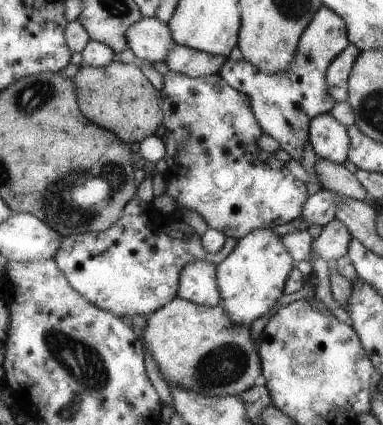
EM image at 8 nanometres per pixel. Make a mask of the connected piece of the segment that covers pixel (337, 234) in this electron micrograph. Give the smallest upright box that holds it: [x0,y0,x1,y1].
[311,219,352,262]

